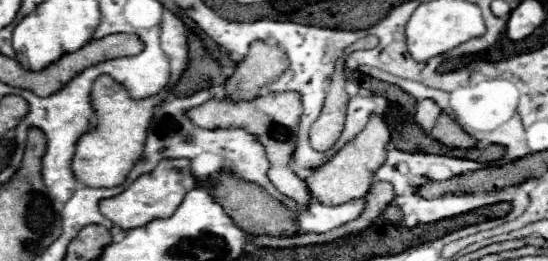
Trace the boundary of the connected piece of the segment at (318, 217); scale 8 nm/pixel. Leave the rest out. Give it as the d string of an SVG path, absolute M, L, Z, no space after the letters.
M354 199L336 207L312 201L310 205L306 205L296 213L298 233L328 233L356 219L362 211L364 211L364 199Z

